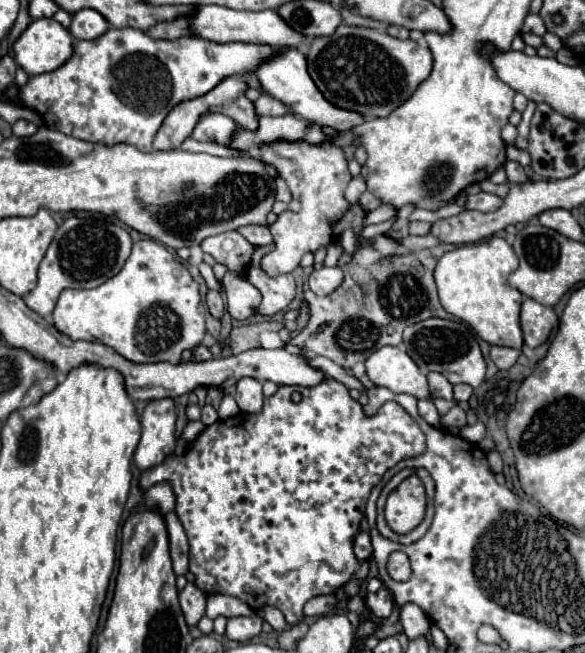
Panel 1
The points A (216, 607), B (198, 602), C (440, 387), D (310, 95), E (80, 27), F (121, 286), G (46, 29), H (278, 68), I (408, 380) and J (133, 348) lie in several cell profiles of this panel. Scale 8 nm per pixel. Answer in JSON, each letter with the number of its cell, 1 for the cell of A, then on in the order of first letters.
{"A":1,"B":2,"C":3,"D":4,"E":5,"F":6,"G":7,"H":4,"I":8,"J":6}

